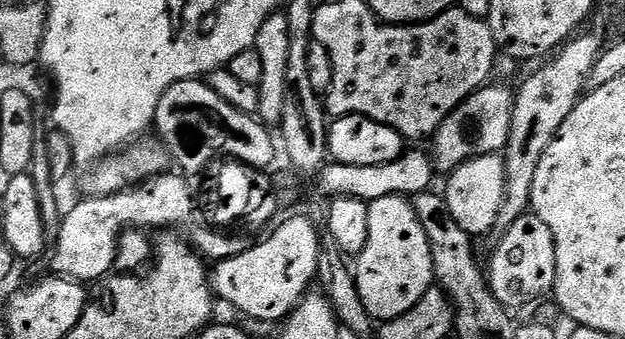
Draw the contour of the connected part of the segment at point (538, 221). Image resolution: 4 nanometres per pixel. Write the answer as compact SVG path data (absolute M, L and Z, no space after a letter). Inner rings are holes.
M532 212L525 213L511 227L498 244L488 269L487 279L496 298L505 307L516 310L527 306L552 291L557 259L555 258L554 235L547 222Z

